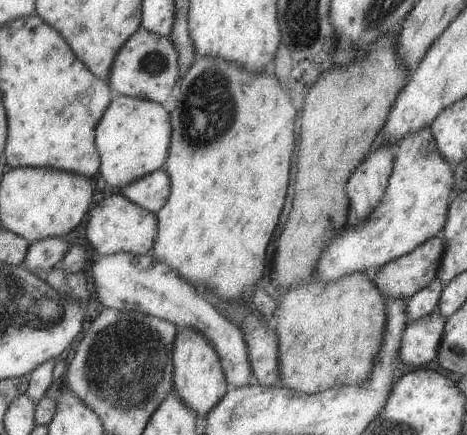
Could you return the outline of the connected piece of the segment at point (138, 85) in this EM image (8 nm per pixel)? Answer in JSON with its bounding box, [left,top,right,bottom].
[107,27,178,104]

